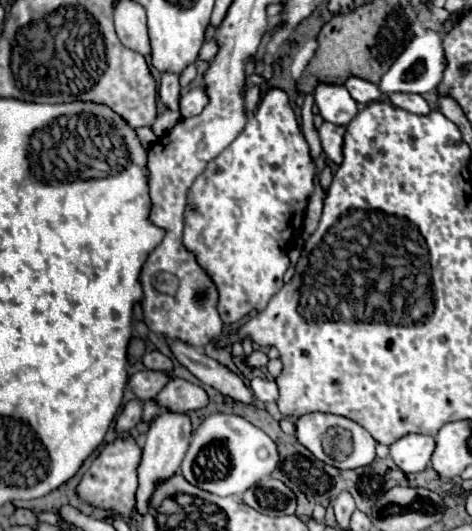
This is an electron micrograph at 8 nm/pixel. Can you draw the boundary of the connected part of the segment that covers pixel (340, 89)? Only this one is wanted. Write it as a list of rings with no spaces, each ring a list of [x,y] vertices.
[[[319,82],[315,92],[315,104],[319,106],[319,112],[323,120],[337,125],[348,125],[357,116],[357,102],[351,98],[345,86],[325,84]]]

